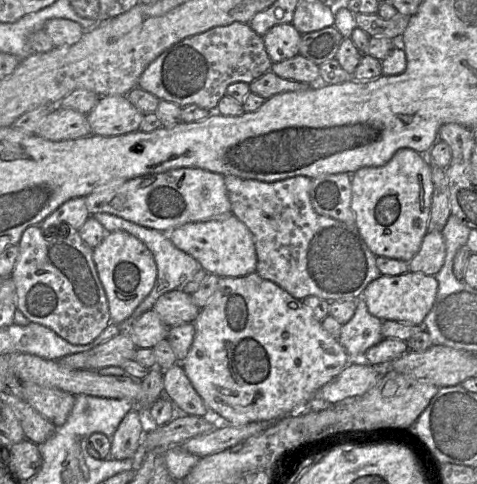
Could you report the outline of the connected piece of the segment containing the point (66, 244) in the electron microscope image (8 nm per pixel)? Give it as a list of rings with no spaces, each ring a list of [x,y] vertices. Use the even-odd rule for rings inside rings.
[[[39,225],[28,227],[18,243],[19,254],[11,274],[16,287],[17,309],[33,323],[52,329],[71,344],[86,345],[95,340],[111,322],[108,300],[99,279],[93,248],[79,235],[78,231],[67,226],[69,231],[58,232],[47,238]]]

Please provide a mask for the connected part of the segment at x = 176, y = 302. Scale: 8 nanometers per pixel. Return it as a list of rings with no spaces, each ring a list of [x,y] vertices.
[[[180,289],[163,294],[152,309],[170,328],[193,323],[201,310],[193,302],[191,295]]]

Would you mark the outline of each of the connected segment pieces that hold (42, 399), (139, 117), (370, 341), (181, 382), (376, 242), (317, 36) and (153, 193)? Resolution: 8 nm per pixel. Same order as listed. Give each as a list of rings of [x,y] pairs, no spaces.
[[[32,382],[22,383],[22,388],[30,405],[56,427],[66,422],[74,407],[75,395]]]
[[[110,95],[99,98],[94,108],[87,114],[87,119],[91,134],[115,136],[140,130],[144,115],[130,102],[127,95]]]
[[[357,300],[354,316],[342,326],[339,342],[352,359],[362,359],[366,351],[380,343],[384,338],[381,333],[383,321],[372,315],[365,300]]]
[[[181,363],[163,372],[164,396],[175,406],[178,414],[208,417],[210,411],[192,386]]]
[[[402,148],[385,165],[363,167],[351,175],[355,226],[376,256],[409,262],[419,251],[430,220],[434,191],[431,165],[426,155]]]
[[[333,26],[301,35],[299,54],[316,65],[334,59],[343,40],[338,29]]]
[[[196,167],[168,170],[99,187],[85,197],[91,215],[110,213],[141,226],[169,233],[174,228],[231,213],[225,177]]]

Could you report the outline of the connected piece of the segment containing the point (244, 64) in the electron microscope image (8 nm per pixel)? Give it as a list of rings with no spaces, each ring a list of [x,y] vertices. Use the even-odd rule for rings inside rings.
[[[233,22],[187,37],[165,50],[143,71],[137,87],[159,100],[169,101],[180,107],[197,105],[216,112],[216,107],[226,95],[230,84],[250,84],[269,71],[272,63],[263,38],[248,23]]]

